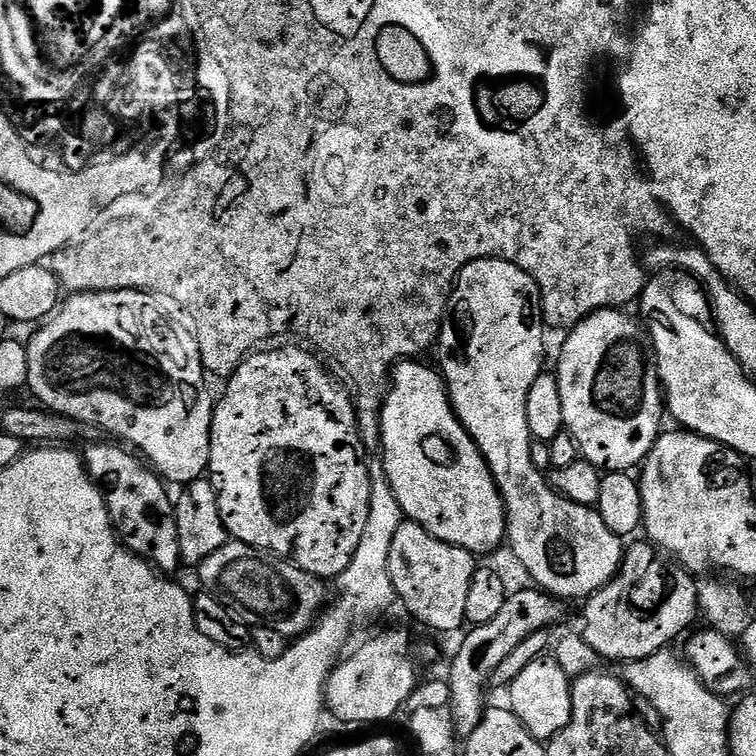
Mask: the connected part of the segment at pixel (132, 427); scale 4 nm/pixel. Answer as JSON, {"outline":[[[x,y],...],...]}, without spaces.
{"outline":[[[133,288],[69,295],[35,329],[32,341],[27,341],[27,387],[32,388],[43,407],[92,424],[101,433],[109,432],[109,437],[131,446],[169,485],[187,486],[208,471],[214,396],[208,393],[204,381],[200,344],[193,329],[187,323],[175,324],[163,306],[161,297]]]}

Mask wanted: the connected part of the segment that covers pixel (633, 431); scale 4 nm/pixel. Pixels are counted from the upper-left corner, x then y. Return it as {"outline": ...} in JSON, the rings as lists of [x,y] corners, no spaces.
{"outline":[[[603,308],[601,312],[594,312],[591,316],[587,316],[585,320],[580,321],[575,328],[565,335],[568,337],[565,338],[564,349],[560,352],[560,369],[555,369],[554,372],[558,386],[560,387],[560,393],[562,394],[562,418],[564,419],[565,429],[576,440],[576,445],[580,448],[581,457],[590,461],[595,468],[599,468],[601,473],[632,472],[639,469],[644,461],[647,460],[654,442],[661,434],[662,425],[660,423],[666,420],[664,389],[660,382],[660,371],[656,369],[656,358],[650,347],[650,337],[645,325],[635,315],[632,317],[627,316],[628,314],[624,310]]]}

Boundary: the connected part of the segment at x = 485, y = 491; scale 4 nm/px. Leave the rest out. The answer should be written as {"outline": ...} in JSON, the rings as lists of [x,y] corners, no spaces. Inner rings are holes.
{"outline":[[[419,359],[401,360],[395,365],[390,375],[390,387],[387,396],[384,399],[384,408],[381,411],[381,449],[386,478],[390,482],[390,490],[394,490],[394,498],[398,498],[398,506],[403,510],[405,517],[413,520],[416,524],[421,524],[434,538],[442,542],[450,542],[454,546],[466,549],[473,554],[480,552],[492,552],[499,544],[503,545],[506,540],[508,530],[508,520],[504,516],[504,499],[500,497],[498,486],[492,477],[490,466],[486,458],[478,450],[474,438],[470,438],[468,431],[462,426],[462,422],[456,417],[456,412],[452,409],[452,402],[448,399],[448,386],[444,382],[443,375],[435,367],[427,368],[426,365],[420,364]]]}

